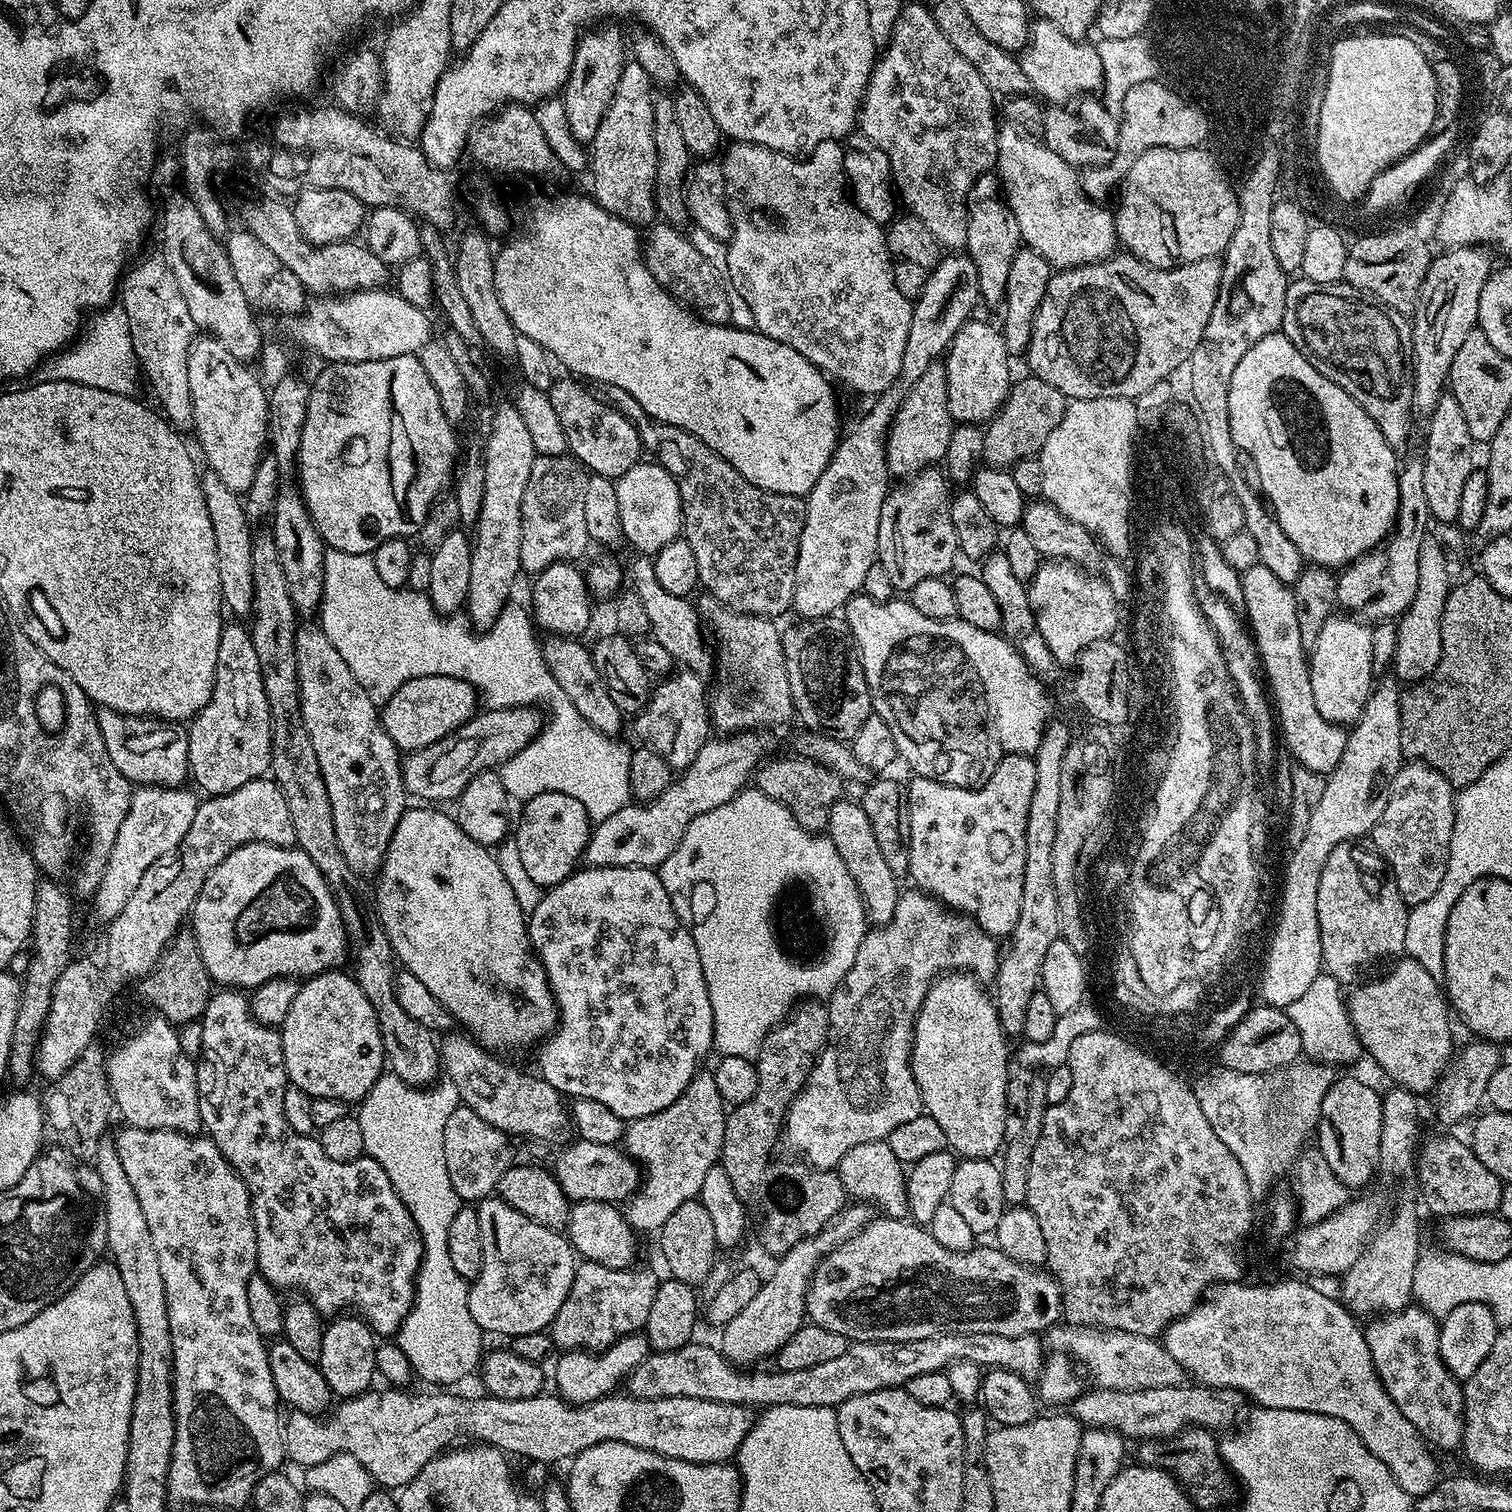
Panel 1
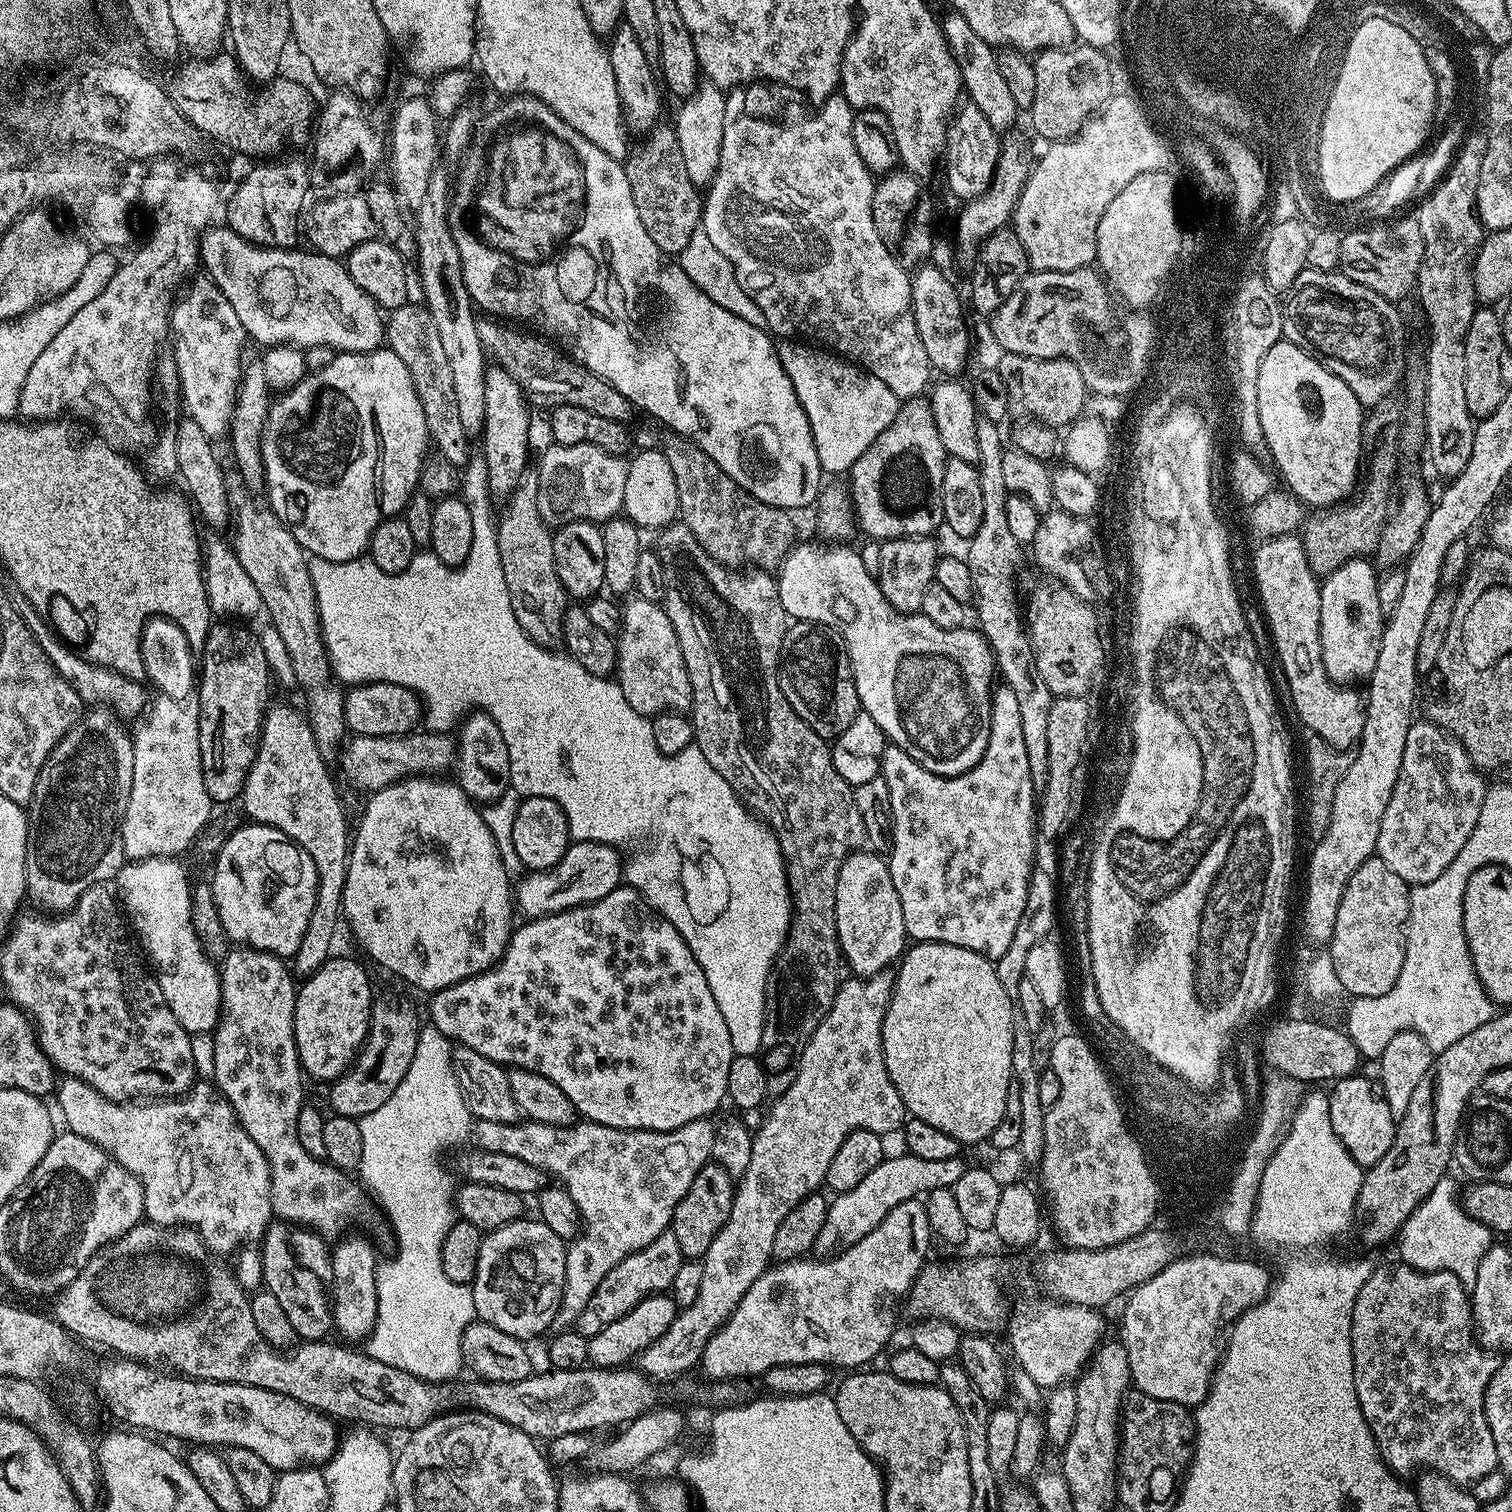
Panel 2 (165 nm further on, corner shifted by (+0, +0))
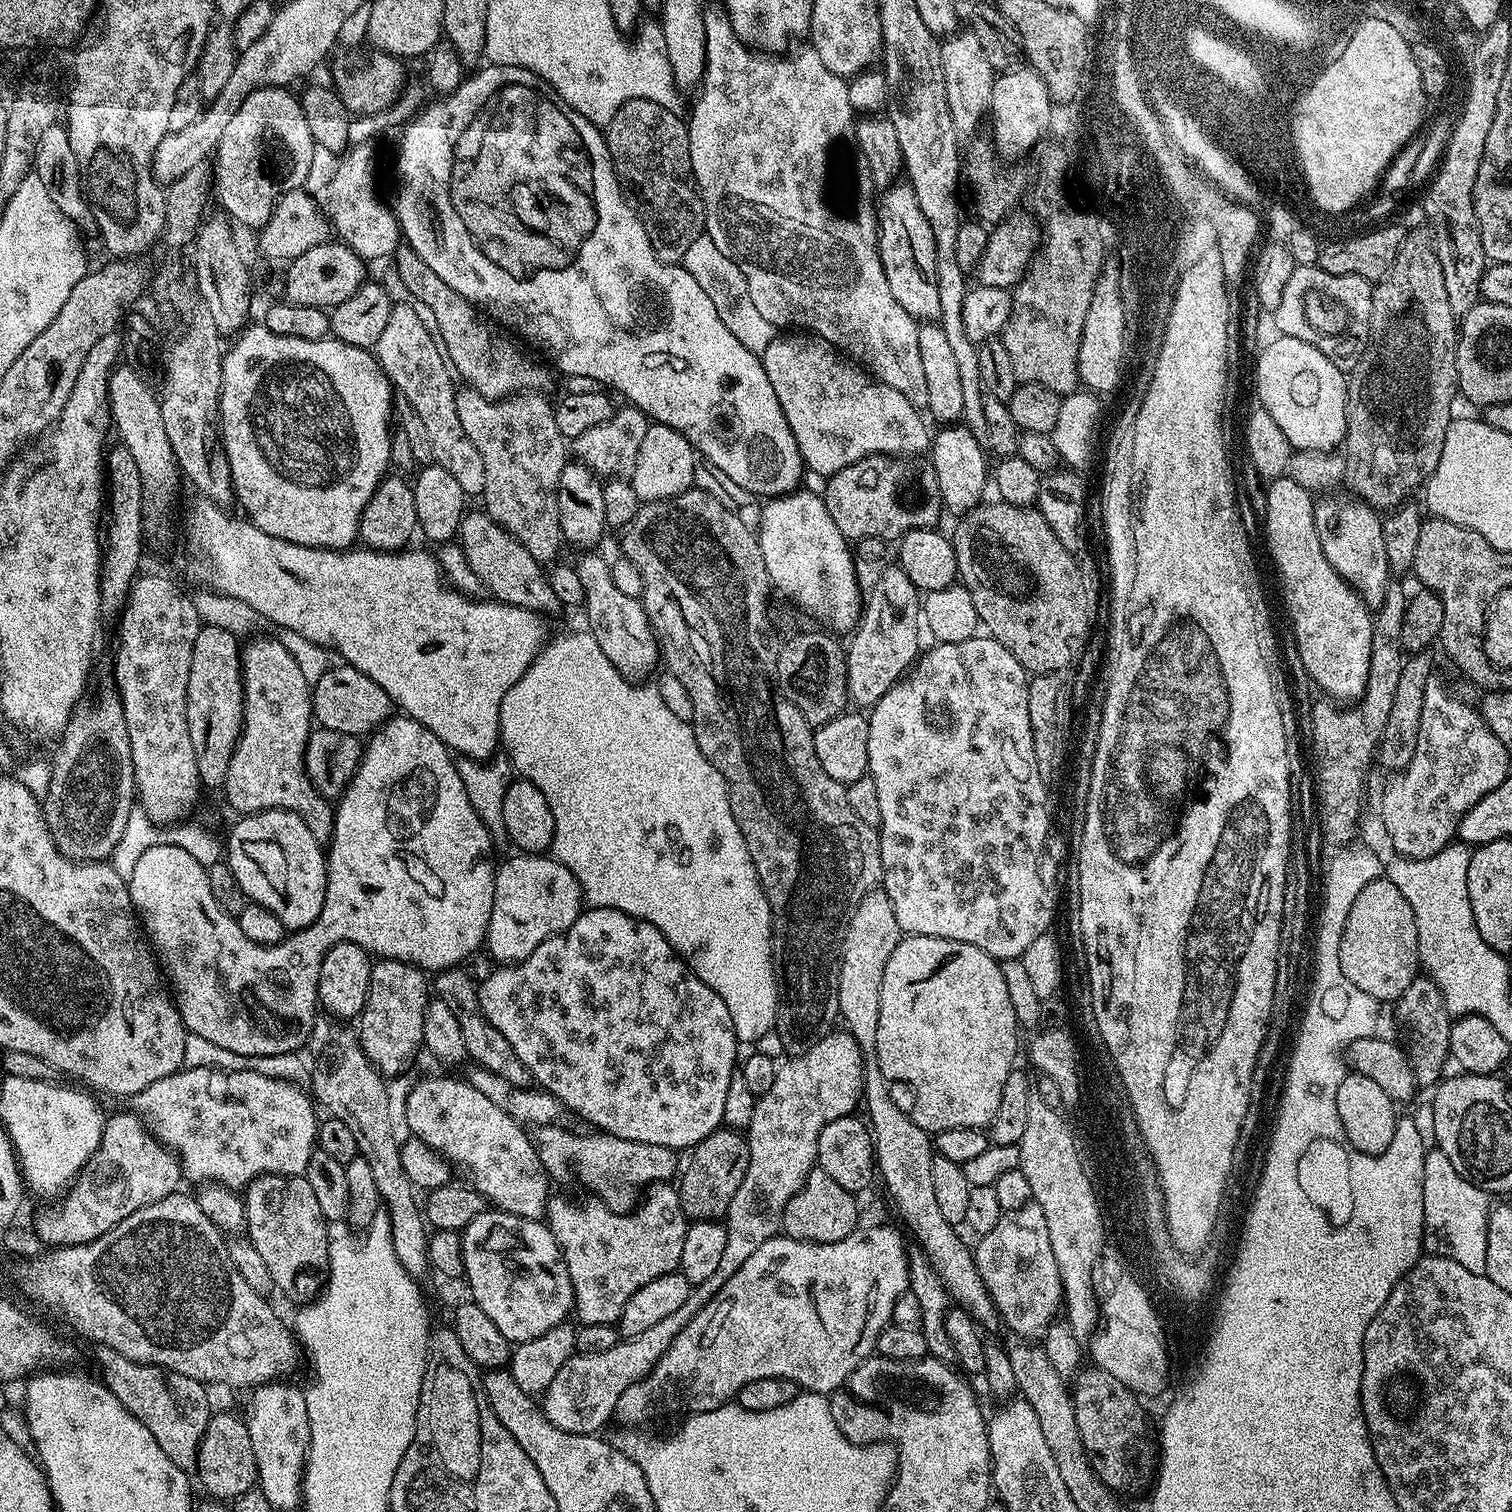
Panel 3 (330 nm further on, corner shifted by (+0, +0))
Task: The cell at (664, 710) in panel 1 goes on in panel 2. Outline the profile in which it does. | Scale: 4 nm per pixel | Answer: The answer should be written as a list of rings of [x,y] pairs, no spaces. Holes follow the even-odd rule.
[[[639,596],[625,599],[620,614],[620,631],[615,637],[616,671],[614,679],[622,694],[638,714],[657,716],[660,712],[687,713],[692,707],[692,683],[682,658],[678,634],[668,613],[657,601]]]

